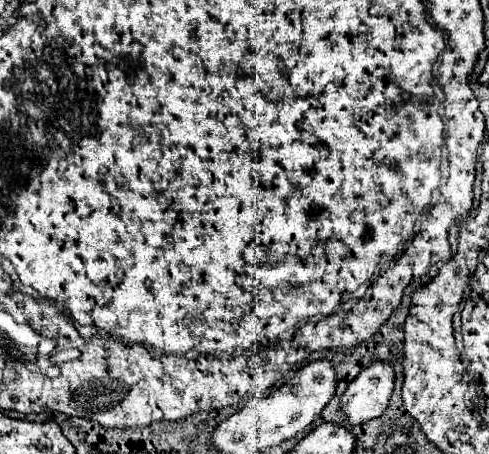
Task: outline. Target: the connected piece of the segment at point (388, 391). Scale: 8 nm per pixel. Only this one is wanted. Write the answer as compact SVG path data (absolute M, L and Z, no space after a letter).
M374 362L364 368L346 388L340 398L340 412L350 426L382 416L394 388L394 368L390 364Z

